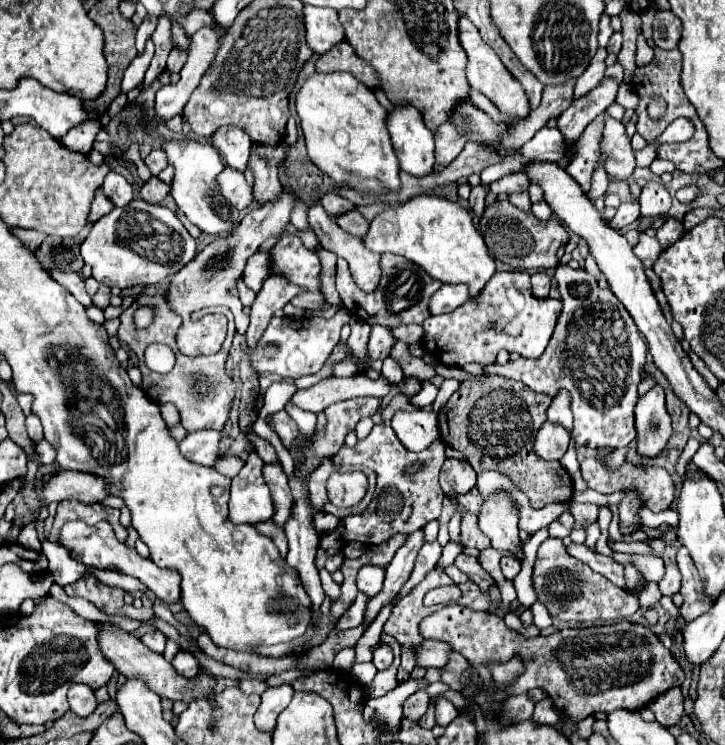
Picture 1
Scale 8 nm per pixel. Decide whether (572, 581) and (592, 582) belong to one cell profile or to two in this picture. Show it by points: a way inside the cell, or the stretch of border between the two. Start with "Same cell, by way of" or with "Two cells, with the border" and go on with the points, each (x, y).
Same cell, by way of (582, 584)

